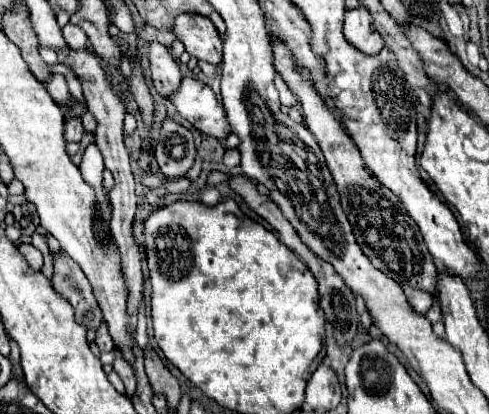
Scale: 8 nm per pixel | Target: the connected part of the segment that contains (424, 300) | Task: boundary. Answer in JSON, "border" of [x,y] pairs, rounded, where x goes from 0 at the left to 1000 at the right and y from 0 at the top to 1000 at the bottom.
{"border":[[[830,691],[830,715],[834,715],[843,744],[847,744],[855,758],[871,758],[875,744],[883,739],[883,710],[875,710],[875,705],[867,705],[867,700],[834,696],[834,691]]]}

